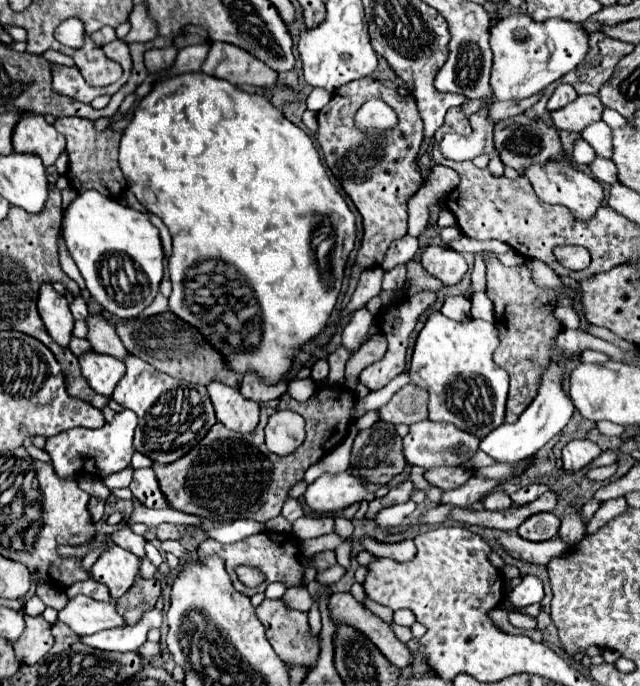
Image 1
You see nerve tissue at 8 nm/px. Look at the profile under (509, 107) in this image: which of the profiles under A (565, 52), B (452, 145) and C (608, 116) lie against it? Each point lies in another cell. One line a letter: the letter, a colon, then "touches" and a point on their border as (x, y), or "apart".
A: touches (517, 99)
B: touches (489, 115)
C: apart

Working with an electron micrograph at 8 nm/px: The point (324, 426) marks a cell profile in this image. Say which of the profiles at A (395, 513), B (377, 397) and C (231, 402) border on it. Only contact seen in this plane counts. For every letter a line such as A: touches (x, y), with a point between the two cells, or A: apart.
A: apart
B: touches (354, 409)
C: touches (239, 431)

